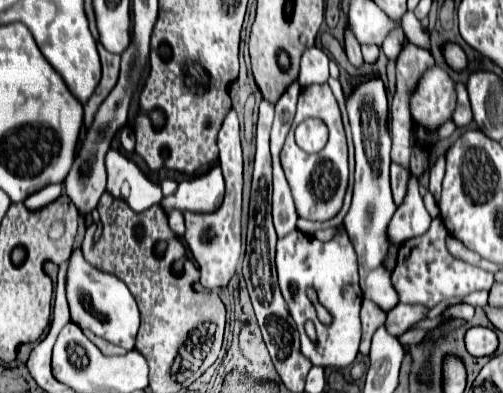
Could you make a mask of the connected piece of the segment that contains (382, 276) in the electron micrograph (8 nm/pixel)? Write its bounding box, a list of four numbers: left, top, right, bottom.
[344,78,398,312]

